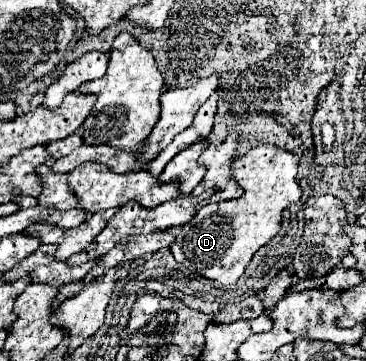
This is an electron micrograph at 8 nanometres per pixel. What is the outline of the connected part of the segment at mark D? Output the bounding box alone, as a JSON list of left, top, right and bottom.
[170,145,302,285]

